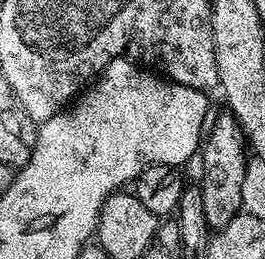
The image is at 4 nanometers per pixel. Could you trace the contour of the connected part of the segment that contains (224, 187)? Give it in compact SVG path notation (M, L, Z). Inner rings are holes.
M222 110L215 116L212 117L211 127L204 133L199 149L199 155L203 158L203 174L199 181L203 194L203 211L210 229L213 230L227 226L227 222L231 222L231 218L242 211L243 174L247 159L247 141L233 113Z

